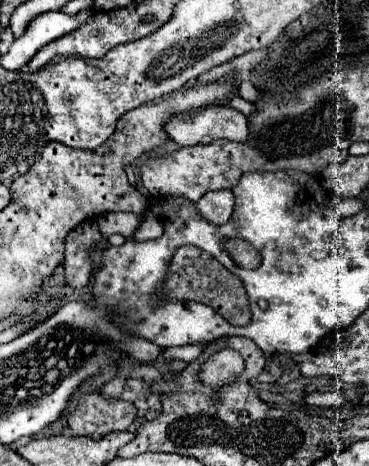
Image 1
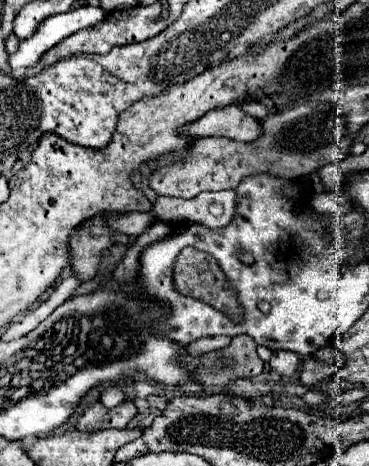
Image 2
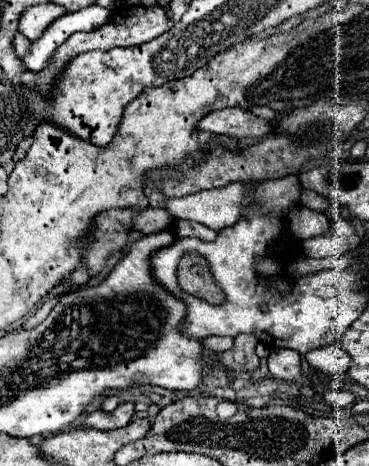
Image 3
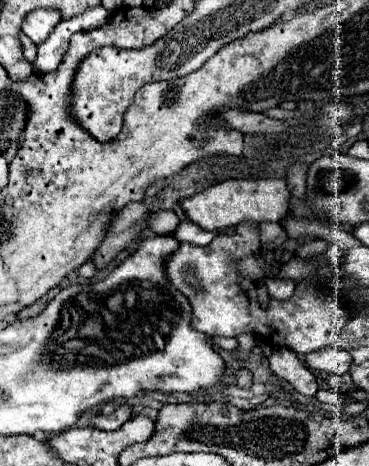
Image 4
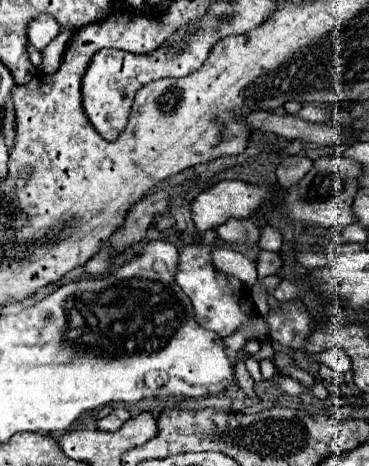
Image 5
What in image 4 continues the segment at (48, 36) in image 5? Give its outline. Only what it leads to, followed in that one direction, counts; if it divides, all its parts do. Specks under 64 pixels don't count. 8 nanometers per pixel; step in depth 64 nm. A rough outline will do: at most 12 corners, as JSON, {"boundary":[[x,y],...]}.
{"boundary":[[36,8],[24,18],[22,32],[40,44],[62,20],[52,8]]}

